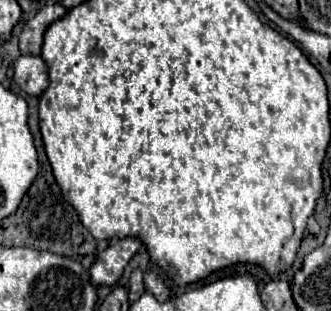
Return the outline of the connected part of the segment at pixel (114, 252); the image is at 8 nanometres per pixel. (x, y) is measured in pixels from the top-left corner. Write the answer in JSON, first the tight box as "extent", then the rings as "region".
{"extent":[90,238,140,286],"region":[[[122,238],[118,242],[114,242],[112,246],[108,246],[106,250],[102,250],[96,256],[96,260],[90,268],[90,282],[94,286],[112,286],[112,284],[116,284],[122,276],[124,266],[136,254],[138,248],[140,248],[140,240]]]}

